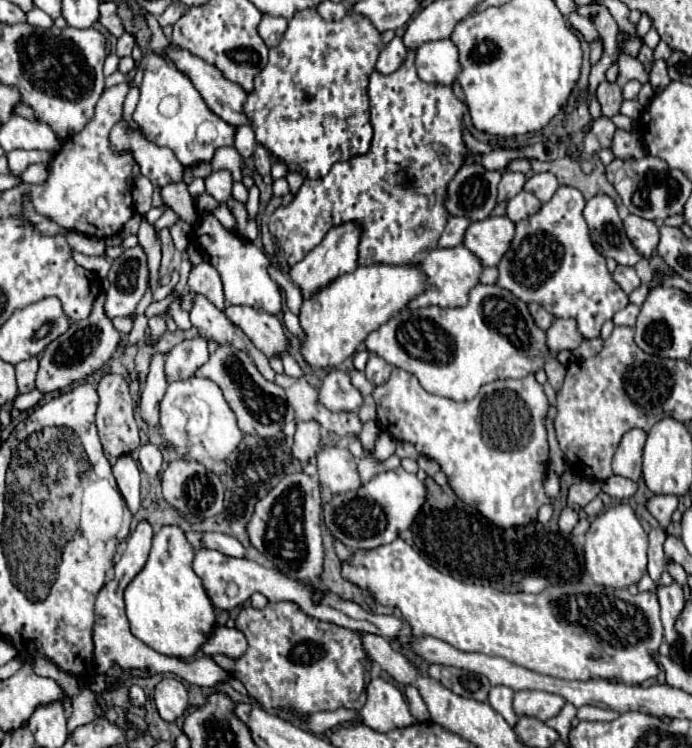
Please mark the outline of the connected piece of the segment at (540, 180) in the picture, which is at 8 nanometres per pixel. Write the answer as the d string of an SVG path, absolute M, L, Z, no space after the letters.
M541 172L541 174L533 174L531 178L527 178L523 190L535 194L541 202L551 200L551 196L555 194L555 190L559 188L559 182L555 178L555 174L551 172Z

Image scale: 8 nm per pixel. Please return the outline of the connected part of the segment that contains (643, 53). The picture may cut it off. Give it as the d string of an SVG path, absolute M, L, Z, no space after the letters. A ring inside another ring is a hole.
M641 44L641 50L637 54L637 60L645 66L645 72L651 72L651 66L653 66L653 50L647 48L645 44Z

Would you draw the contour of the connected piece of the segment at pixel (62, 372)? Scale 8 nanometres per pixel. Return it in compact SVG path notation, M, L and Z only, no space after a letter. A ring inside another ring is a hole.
M101 292L95 298L93 310L85 320L75 322L63 336L59 336L59 340L53 340L41 356L41 366L37 372L37 388L45 394L57 388L67 388L75 382L85 380L87 376L95 374L117 350L119 342L121 342L121 334L119 330L111 324L111 320L107 318L107 314L103 312L103 304L105 304L105 294Z

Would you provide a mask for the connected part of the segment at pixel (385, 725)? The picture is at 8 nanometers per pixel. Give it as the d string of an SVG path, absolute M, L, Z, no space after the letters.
M373 678L367 686L367 702L357 716L375 732L389 732L415 724L403 694L397 686L381 678Z

